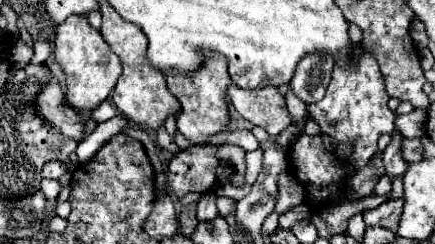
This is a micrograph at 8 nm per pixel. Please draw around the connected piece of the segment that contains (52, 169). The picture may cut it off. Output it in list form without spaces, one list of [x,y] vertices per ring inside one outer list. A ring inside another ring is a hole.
[[[51,161],[51,163],[43,165],[43,177],[47,177],[47,179],[59,179],[65,171],[67,169],[61,161]]]

